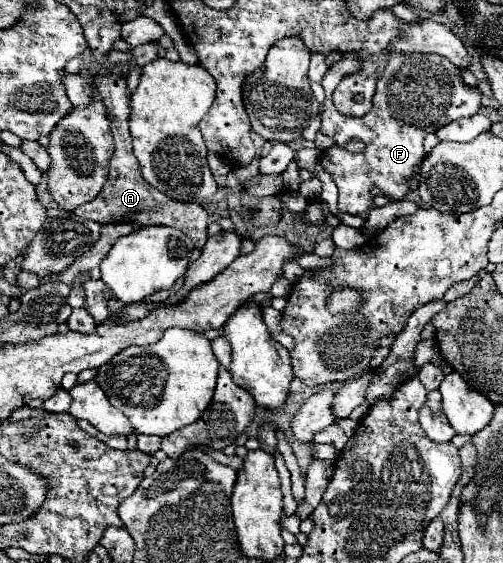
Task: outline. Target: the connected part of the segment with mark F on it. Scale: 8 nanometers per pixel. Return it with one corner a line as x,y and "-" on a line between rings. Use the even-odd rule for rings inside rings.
344,54
344,58
326,72
322,86
326,92
324,112
322,112
322,132
332,136
336,146
322,152
322,168
332,176
338,186
338,210
354,216
366,216
372,208
372,188
380,188
392,200
402,200
410,194
410,180
416,176
426,152
424,152
424,136
428,132
436,132
434,124
412,124
412,122
442,122
448,124
452,120
460,120
466,116
474,116
480,112
482,94
478,88
468,86
460,70
450,64
444,56
438,54
394,54
386,66
386,72
376,84
374,106
362,118
342,116
332,102
332,92
338,82
350,74
350,60
356,60
352,54
-
350,138
360,138
366,142
366,150
352,154
344,148

